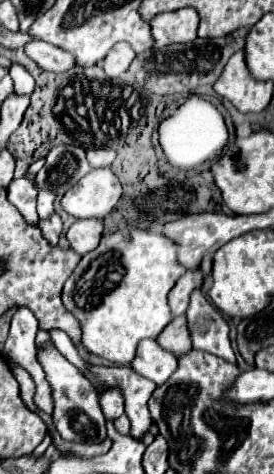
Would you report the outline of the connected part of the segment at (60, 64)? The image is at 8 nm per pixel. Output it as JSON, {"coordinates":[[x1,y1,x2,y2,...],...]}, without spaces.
{"coordinates":[[31,40,23,46,25,54,43,70,47,72,65,72,69,68,73,68,75,60,71,54,57,50,55,46,41,42,41,40]]}

